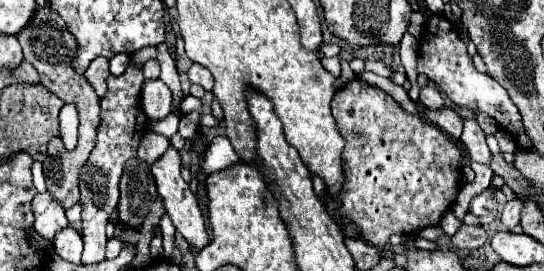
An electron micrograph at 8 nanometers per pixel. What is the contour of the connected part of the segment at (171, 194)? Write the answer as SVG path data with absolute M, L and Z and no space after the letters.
M169 146L169 150L153 164L153 176L157 180L157 190L163 196L165 202L165 210L169 214L169 218L173 220L177 232L193 246L193 248L205 248L209 244L209 236L205 230L205 220L203 220L203 212L199 208L199 202L195 198L195 194L189 190L189 184L181 178L181 156L179 152Z

